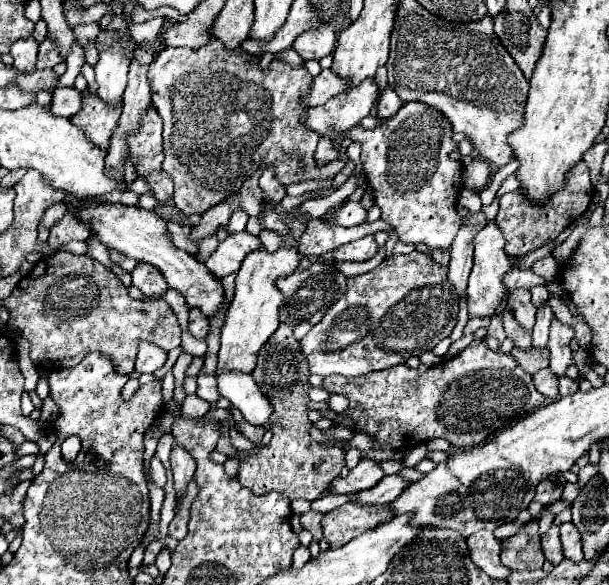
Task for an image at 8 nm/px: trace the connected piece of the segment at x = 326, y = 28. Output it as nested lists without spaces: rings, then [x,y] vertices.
[[[335,22],[321,24],[319,28],[313,28],[313,30],[299,34],[293,48],[297,50],[297,54],[303,60],[311,60],[311,58],[321,60],[323,56],[327,56],[335,50],[337,34],[339,34],[339,26]]]

